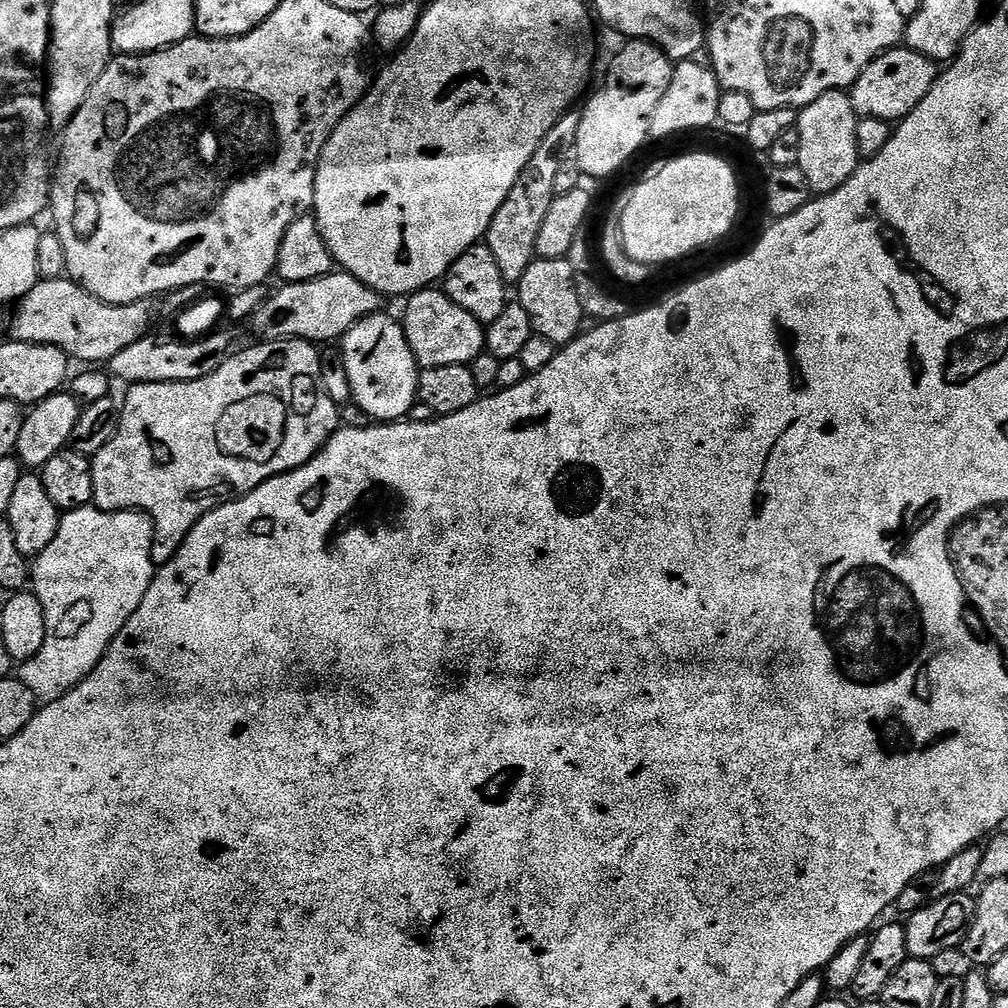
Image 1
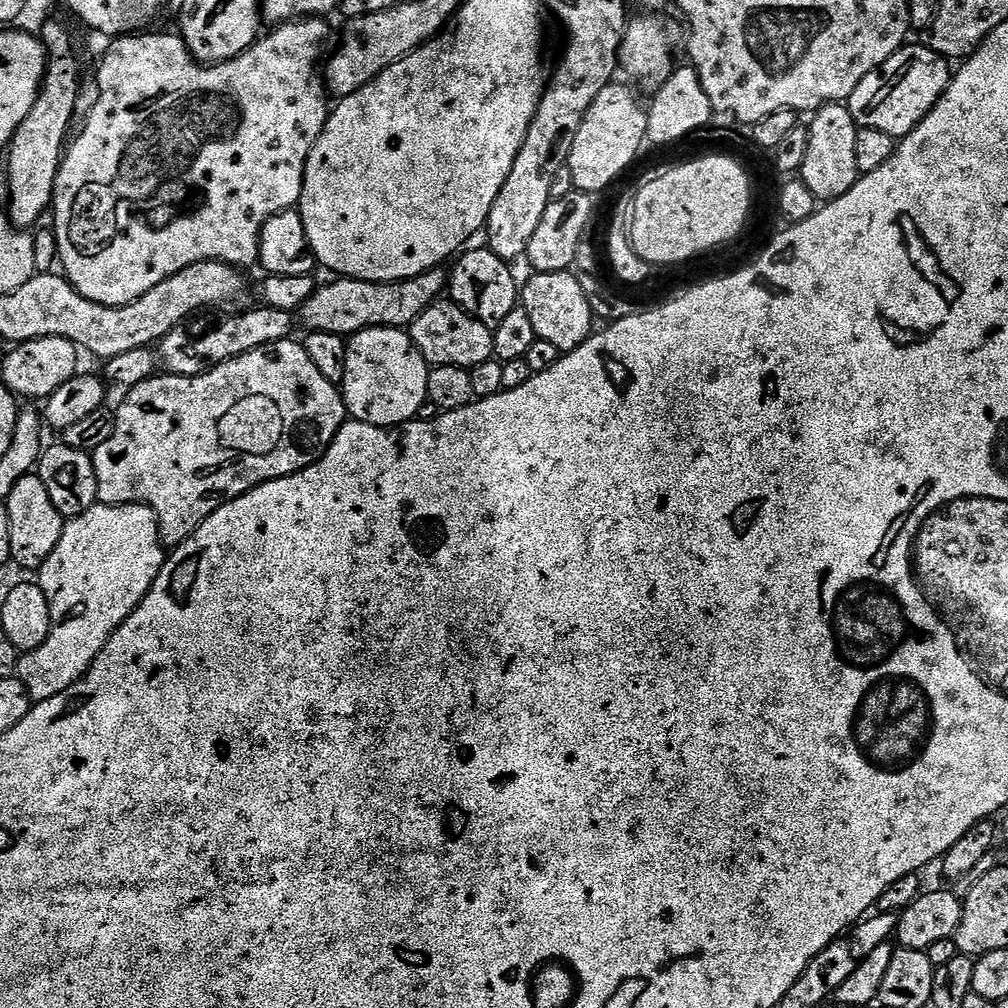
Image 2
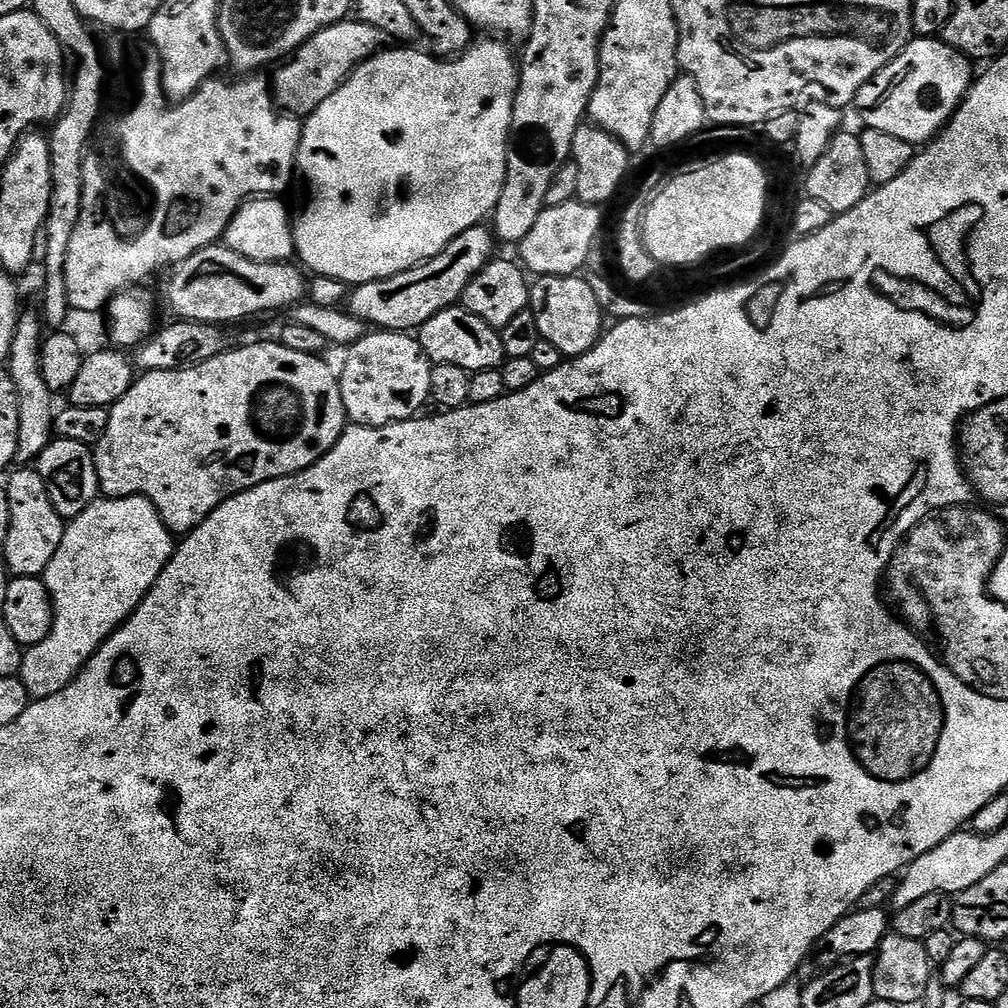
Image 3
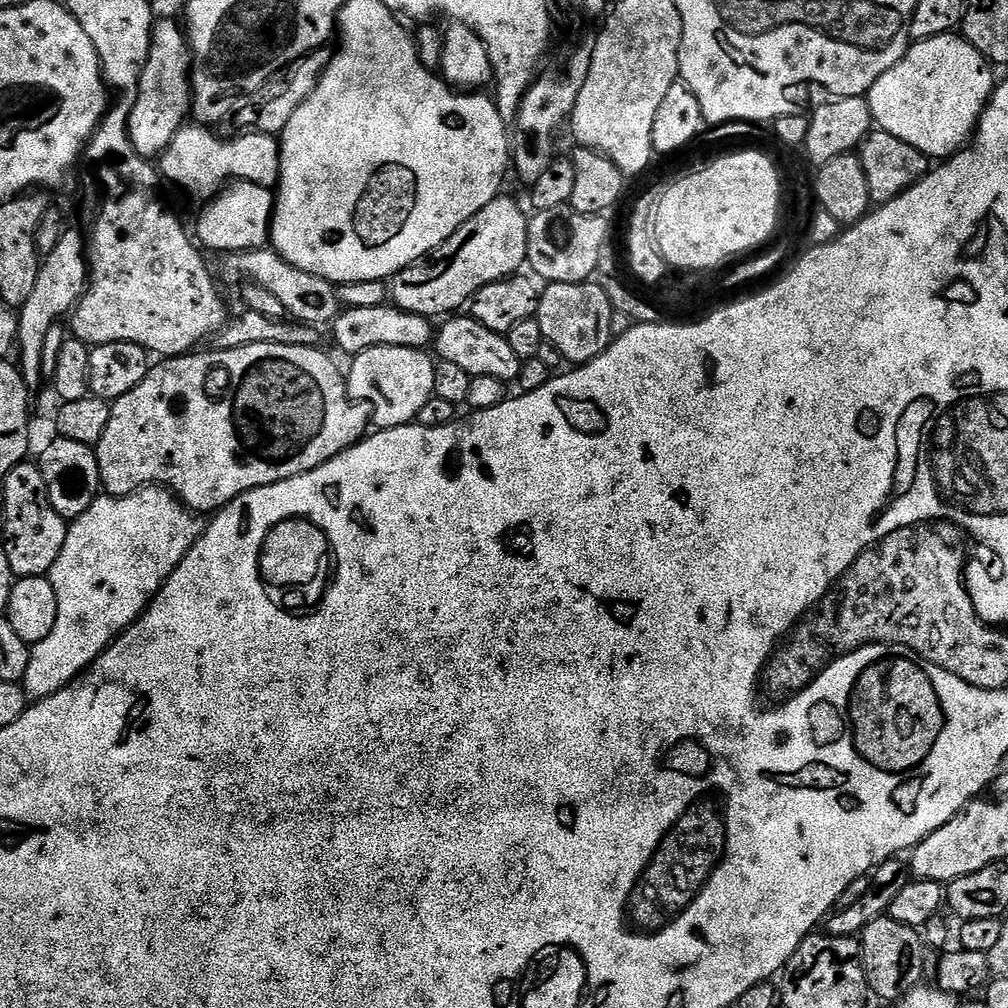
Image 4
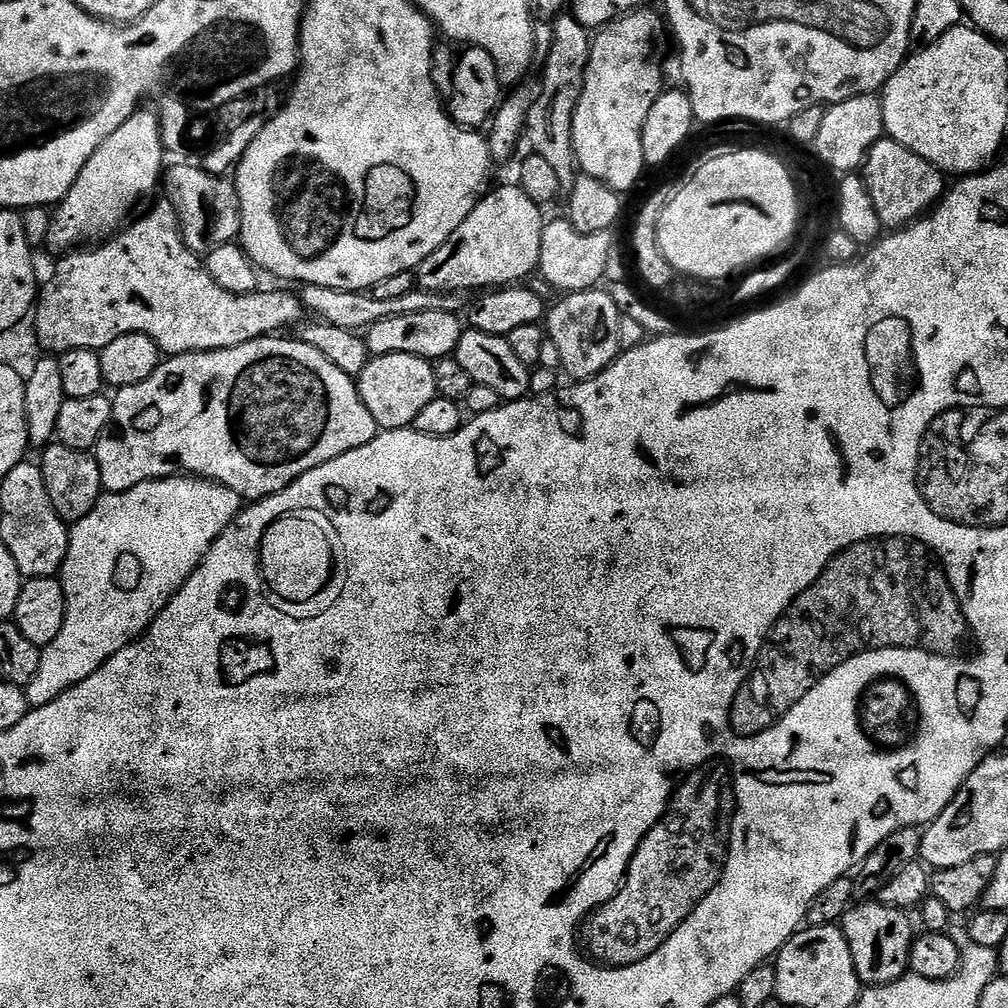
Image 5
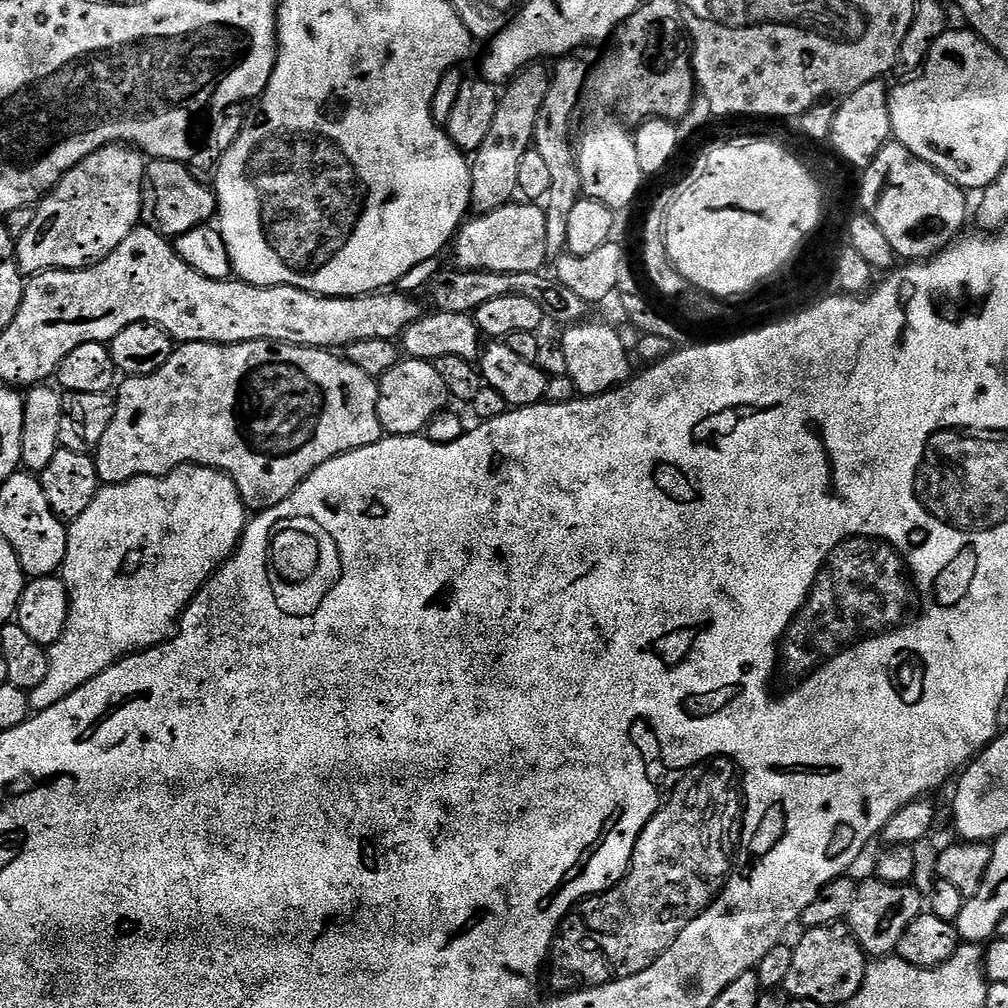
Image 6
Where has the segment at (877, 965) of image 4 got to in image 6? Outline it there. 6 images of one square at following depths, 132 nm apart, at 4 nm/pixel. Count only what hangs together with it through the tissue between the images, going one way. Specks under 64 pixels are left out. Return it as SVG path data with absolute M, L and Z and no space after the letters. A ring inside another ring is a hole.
M875 878L861 883L856 890L853 905L846 917L847 927L858 943L860 949L872 958L887 958L896 951L898 938L906 934L906 926L914 922L925 911L926 900L911 883L887 884Z

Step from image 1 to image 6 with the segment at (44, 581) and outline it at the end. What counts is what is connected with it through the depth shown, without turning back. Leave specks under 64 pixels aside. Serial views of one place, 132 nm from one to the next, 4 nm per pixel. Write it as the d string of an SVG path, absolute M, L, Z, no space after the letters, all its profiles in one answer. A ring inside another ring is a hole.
M185 464L184 467L175 468L166 476L139 476L133 480L127 480L125 484L110 484L101 487L92 505L77 520L67 525L68 545L62 579L68 591L68 621L66 630L62 630L62 638L58 638L58 642L54 642L48 648L50 670L46 673L46 679L39 686L34 686L34 690L28 694L33 713L44 712L50 706L62 702L62 698L86 686L86 682L90 682L98 674L114 666L117 660L122 660L125 656L132 655L133 652L145 652L147 648L152 648L155 644L163 644L169 636L173 635L174 629L180 623L180 617L188 609L188 603L198 595L202 586L212 575L232 557L232 553L240 545L240 539L244 536L244 526L249 519L250 516L244 507L238 486L226 473L219 472L217 468Z

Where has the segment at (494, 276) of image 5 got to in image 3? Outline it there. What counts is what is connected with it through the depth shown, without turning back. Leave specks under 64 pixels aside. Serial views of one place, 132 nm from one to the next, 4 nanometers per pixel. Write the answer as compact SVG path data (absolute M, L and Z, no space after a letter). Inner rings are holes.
M477 226L458 234L446 250L405 272L374 282L355 285L346 301L347 311L365 325L375 326L386 332L418 330L434 314L461 303L466 286L493 259L494 236L487 227Z

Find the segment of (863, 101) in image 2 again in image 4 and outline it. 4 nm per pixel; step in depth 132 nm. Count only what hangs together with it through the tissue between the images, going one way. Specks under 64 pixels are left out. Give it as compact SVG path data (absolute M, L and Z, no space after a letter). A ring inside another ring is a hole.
M960 34L935 36L929 40L915 41L909 47L907 54L899 60L866 94L866 99L872 119L878 125L879 131L888 132L894 138L914 146L929 158L947 158L959 152L971 141L976 127L980 125L980 116L988 105L994 91L992 80L993 65L985 56Z

